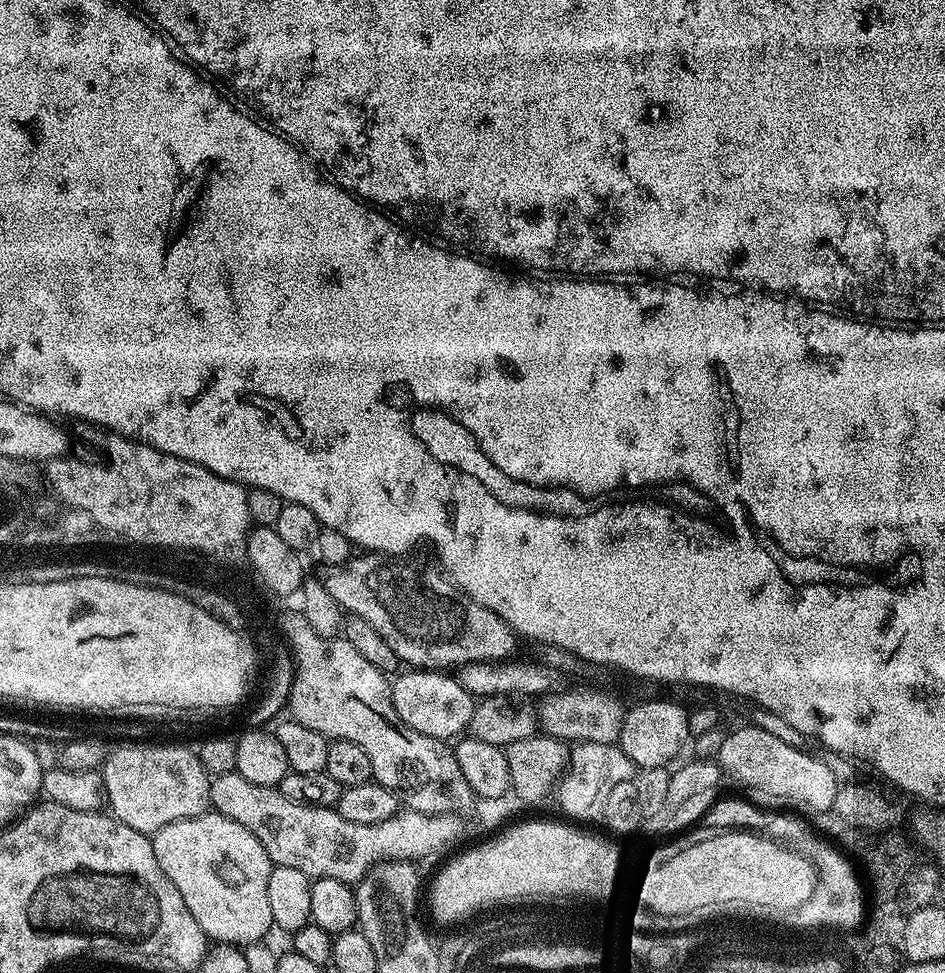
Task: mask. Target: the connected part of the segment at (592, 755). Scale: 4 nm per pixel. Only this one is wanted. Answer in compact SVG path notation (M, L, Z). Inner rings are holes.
M602 742L578 744L571 749L568 757L568 771L560 777L554 796L555 799L560 799L560 808L569 816L565 816L569 821L599 821L606 806L606 794L610 794L610 790L614 790L618 782L633 779L637 772L638 769L631 758L616 744Z

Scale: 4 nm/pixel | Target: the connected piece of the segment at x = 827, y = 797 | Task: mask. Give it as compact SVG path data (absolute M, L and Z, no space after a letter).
M747 727L736 728L725 735L718 757L721 773L727 779L729 776L756 792L765 792L776 800L785 800L800 812L815 814L828 810L836 798L838 787L838 777L832 773L830 766L826 766L826 762L822 762L812 752L786 746L782 738L766 734L764 728Z

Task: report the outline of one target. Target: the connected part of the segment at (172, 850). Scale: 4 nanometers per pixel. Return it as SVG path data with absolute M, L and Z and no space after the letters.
M209 810L203 816L162 826L151 842L162 874L178 886L182 902L186 902L209 941L247 946L261 943L267 937L264 935L273 931L266 885L274 865L262 850L262 842L246 826L238 826L238 822Z

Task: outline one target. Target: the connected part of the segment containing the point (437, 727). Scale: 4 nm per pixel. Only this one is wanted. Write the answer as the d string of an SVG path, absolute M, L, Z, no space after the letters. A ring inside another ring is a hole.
M440 670L404 671L395 677L397 680L391 681L392 701L394 710L398 710L398 718L402 718L410 730L418 730L418 734L426 734L435 740L448 742L459 737L467 729L474 707L473 696L463 688L459 679Z

